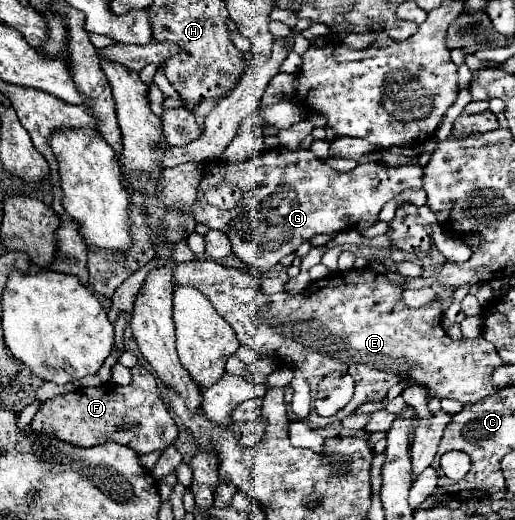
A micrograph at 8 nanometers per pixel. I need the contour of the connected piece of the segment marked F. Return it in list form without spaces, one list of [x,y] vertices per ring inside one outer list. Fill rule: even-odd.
[[[134,366],[132,382],[128,386],[116,386],[106,382],[98,388],[80,388],[64,396],[46,400],[30,428],[34,434],[50,434],[58,440],[66,440],[74,446],[98,446],[104,442],[116,442],[132,448],[136,454],[148,454],[172,446],[178,436],[178,428],[168,414],[168,408],[160,396],[158,382],[144,366]]]

